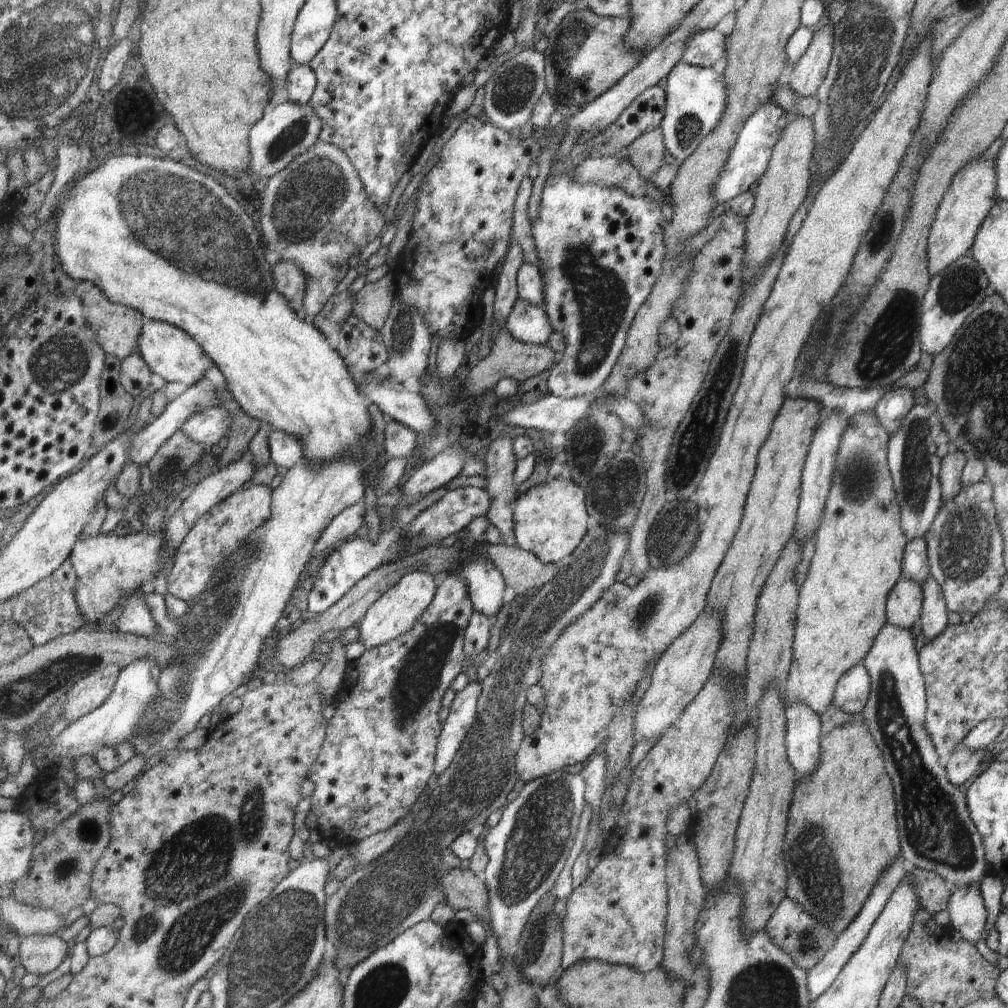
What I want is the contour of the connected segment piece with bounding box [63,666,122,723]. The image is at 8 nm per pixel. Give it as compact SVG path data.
M119 666L99 668L77 682L65 696L67 712L63 719L74 723L101 708L113 694L121 670Z

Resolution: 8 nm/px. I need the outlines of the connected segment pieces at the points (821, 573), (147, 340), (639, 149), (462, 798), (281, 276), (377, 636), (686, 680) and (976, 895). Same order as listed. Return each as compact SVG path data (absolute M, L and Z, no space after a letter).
M873 410L847 418L847 426L835 452L831 488L815 531L815 550L808 561L807 574L798 587L785 699L805 702L817 715L831 705L838 678L858 665L869 652L875 635L886 623L887 595L901 577L900 564L907 540L901 530L899 507L887 468L888 437L887 430L877 422Z
M147 320L139 338L139 353L152 368L155 376L162 376L167 382L181 382L188 387L205 379L214 362L203 347L187 331L169 322Z
M661 127L644 132L629 147L629 160L639 168L643 180L649 179L665 163L666 144Z
M597 526L587 534L587 538L579 544L576 553L564 558L559 565L559 574L542 586L533 596L533 600L521 611L520 620L513 624L513 631L509 631L502 640L502 644L496 652L496 661L486 679L482 682L482 696L479 697L478 717L471 726L467 738L463 741L462 748L455 755L455 760L447 770L436 777L430 783L431 794L427 798L425 808L421 814L417 814L415 824L405 840L401 840L393 850L384 854L373 862L363 864L353 871L343 881L339 892L327 899L326 908L326 956L338 963L339 970L354 969L358 964L366 961L374 952L381 950L383 946L391 944L406 930L416 924L431 920L433 910L443 902L447 903L447 896L441 886L441 876L445 868L449 866L443 860L442 852L449 849L451 844L467 831L477 831L487 824L487 818L491 812L504 808L515 795L513 788L520 780L516 770L516 758L519 748L526 737L523 728L523 712L529 705L527 692L531 686L535 686L541 680L543 654L557 642L559 634L579 620L591 610L607 589L610 589L617 580L617 574L626 564L629 557L631 544L630 532L611 532L609 528Z
M279 260L274 266L275 290L279 291L290 302L291 308L299 314L305 314L307 277L296 262L283 262Z
M423 571L410 572L400 580L397 586L393 586L381 600L371 606L361 621L359 638L365 644L365 650L377 650L379 646L385 646L401 638L409 630L413 630L426 610L430 608L437 592L438 586L435 586L435 580Z
M715 612L705 614L695 621L695 626L685 634L661 658L661 662L652 672L649 688L639 702L637 716L635 716L635 730L642 735L641 738L650 738L653 735L663 735L675 726L675 722L683 716L687 706L695 700L698 693L702 692L703 685L708 677L713 674L714 658L721 641L721 620Z
M950 886L948 900L949 928L957 931L961 939L974 946L981 940L986 911L977 886Z

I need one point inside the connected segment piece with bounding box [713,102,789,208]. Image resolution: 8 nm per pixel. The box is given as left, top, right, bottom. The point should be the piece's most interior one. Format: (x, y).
(749, 158)

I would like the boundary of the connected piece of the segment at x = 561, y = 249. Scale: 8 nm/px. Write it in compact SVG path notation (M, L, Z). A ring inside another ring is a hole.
M571 158L564 162L553 159L551 166L532 230L546 283L546 301L542 307L554 330L562 332L567 343L563 358L551 370L548 386L556 397L574 399L597 392L614 372L635 316L663 274L666 243L661 220L664 217L661 204L655 200L629 196L621 188L579 182L575 178L577 164Z

